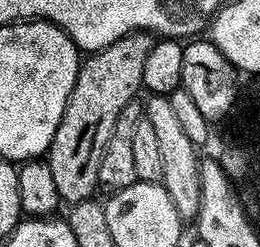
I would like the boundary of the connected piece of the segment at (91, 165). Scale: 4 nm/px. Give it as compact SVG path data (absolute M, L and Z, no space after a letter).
M131 33L110 43L110 47L89 52L81 60L70 99L46 154L61 202L87 201L98 189L98 167L102 167L102 155L106 155L106 143L114 135L114 123L118 123L122 107L137 100L136 92L141 92L142 67L146 67L153 40L151 33Z

